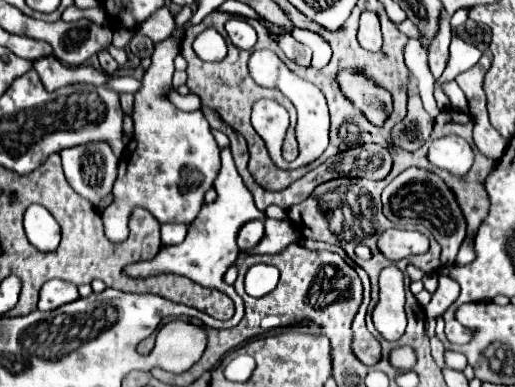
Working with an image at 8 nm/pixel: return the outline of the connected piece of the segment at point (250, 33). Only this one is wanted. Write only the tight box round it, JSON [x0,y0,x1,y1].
[225,17,257,49]

